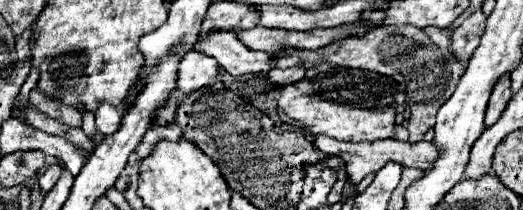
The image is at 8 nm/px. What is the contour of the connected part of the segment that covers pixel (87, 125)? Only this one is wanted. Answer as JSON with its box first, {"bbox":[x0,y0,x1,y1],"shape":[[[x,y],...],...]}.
{"bbox":[77,104,96,140],"shape":[[[78,104],[77,108],[82,113],[82,130],[89,137],[89,139],[92,140],[96,132],[95,116],[91,112],[82,112],[82,104]]]}

